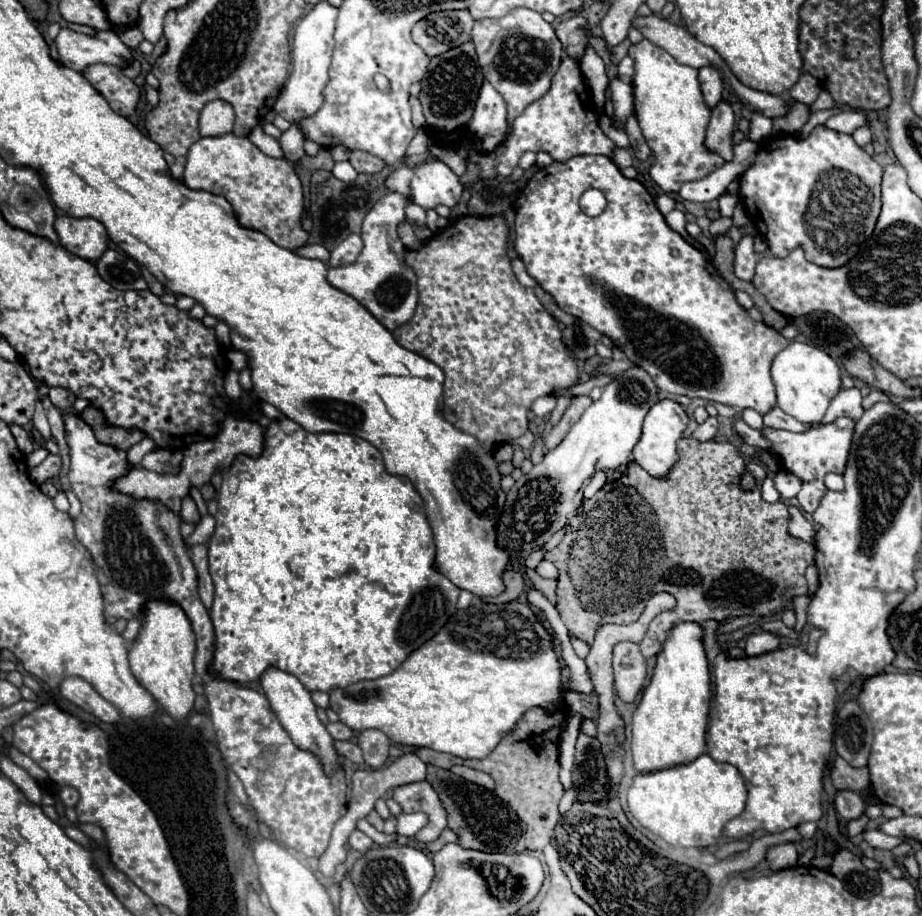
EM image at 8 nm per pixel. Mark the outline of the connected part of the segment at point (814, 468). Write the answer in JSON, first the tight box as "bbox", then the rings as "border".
{"bbox":[735,418,855,514],"border":[[[837,418],[831,424],[811,426],[811,430],[805,430],[801,434],[787,432],[787,430],[771,430],[771,428],[763,428],[761,432],[757,432],[757,430],[749,428],[743,420],[735,422],[735,430],[743,436],[743,440],[747,444],[757,446],[757,448],[767,448],[769,452],[777,454],[781,458],[781,466],[787,472],[793,472],[803,482],[803,488],[801,488],[797,500],[799,500],[801,508],[809,514],[815,512],[815,508],[819,506],[819,500],[827,492],[827,488],[823,484],[825,474],[829,474],[829,472],[843,474],[845,472],[849,446],[851,446],[851,438],[853,438],[853,428],[855,428],[855,422],[851,418]]]}

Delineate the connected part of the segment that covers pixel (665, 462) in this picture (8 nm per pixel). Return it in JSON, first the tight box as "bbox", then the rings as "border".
{"bbox":[633,400,689,478],"border":[[[661,400],[657,402],[649,414],[645,416],[643,422],[643,434],[641,440],[637,442],[635,450],[633,450],[633,460],[651,476],[655,478],[667,478],[671,474],[671,468],[675,466],[675,462],[679,460],[677,454],[677,440],[683,436],[683,430],[687,428],[689,418],[685,414],[685,410],[681,408],[681,404],[673,402],[673,400]]]}

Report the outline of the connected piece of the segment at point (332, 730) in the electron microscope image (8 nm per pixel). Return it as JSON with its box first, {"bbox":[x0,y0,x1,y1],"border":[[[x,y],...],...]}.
{"bbox":[327,722,353,740],"border":[[[343,722],[329,724],[327,730],[329,730],[329,734],[331,734],[335,740],[351,740],[351,736],[353,736],[353,730],[347,728]]]}

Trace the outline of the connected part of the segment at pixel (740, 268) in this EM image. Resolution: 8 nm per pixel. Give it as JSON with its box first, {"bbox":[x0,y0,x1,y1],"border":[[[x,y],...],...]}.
{"bbox":[733,234,757,280],"border":[[[745,234],[739,244],[735,246],[735,260],[733,260],[733,268],[735,268],[735,276],[741,280],[751,280],[755,274],[755,264],[757,264],[757,254],[753,250],[753,234]]]}

